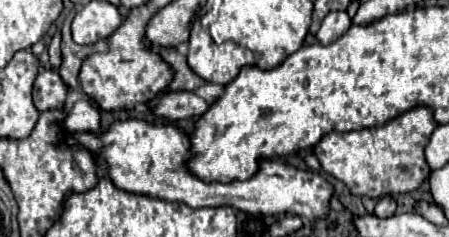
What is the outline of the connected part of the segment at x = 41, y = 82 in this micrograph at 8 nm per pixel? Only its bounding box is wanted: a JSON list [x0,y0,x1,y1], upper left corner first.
[34,70,68,112]

